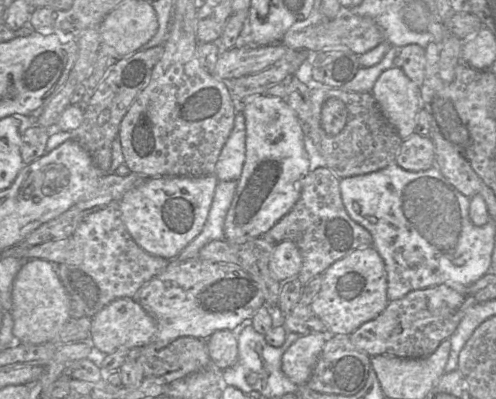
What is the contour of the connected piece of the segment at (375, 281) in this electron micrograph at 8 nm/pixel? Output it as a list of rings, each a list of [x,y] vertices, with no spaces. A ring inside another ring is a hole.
[[[371,246],[357,249],[329,266],[323,273],[320,291],[310,306],[325,324],[329,335],[350,335],[379,316],[388,304],[384,261]]]

